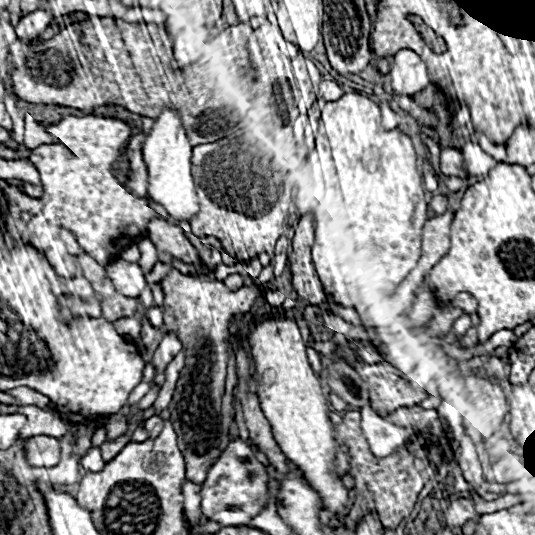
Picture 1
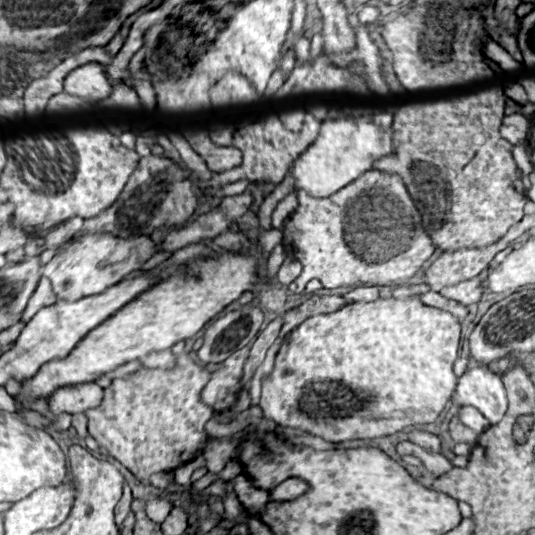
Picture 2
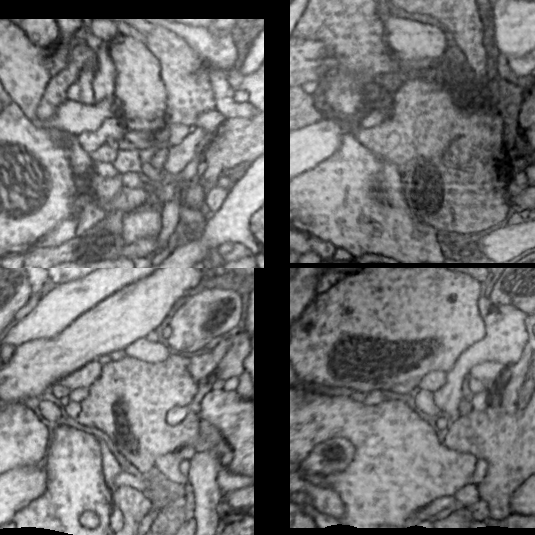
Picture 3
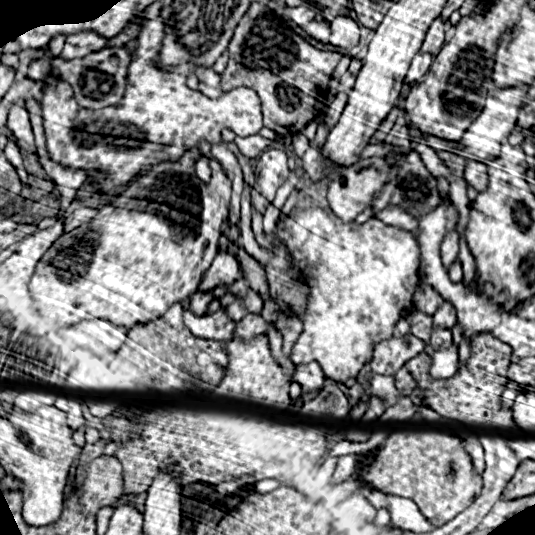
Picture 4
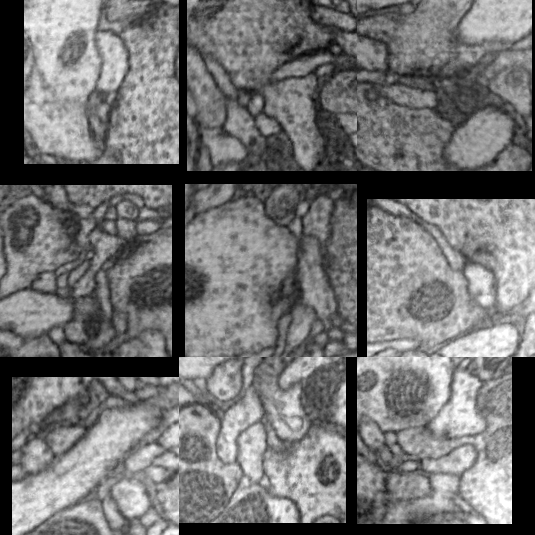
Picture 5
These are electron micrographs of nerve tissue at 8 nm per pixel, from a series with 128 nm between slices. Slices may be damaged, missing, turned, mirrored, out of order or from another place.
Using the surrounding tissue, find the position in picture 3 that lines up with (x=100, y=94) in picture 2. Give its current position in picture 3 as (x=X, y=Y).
(x=56, y=30)

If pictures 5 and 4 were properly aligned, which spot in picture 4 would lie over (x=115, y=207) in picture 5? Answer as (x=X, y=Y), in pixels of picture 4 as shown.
(x=456, y=329)

